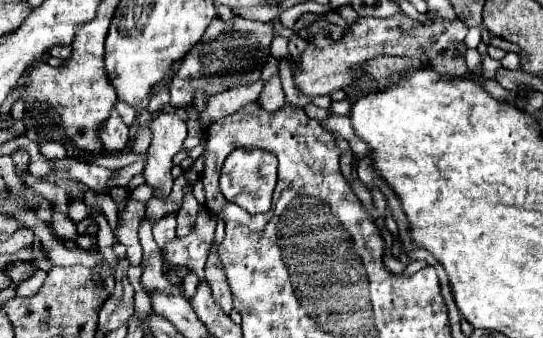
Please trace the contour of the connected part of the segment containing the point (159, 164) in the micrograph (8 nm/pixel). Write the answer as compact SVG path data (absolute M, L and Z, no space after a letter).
M169 112L169 114L159 114L149 128L153 138L143 176L149 186L161 190L159 192L161 198L167 198L173 186L171 178L173 156L183 148L183 140L187 138L187 126L177 112Z

